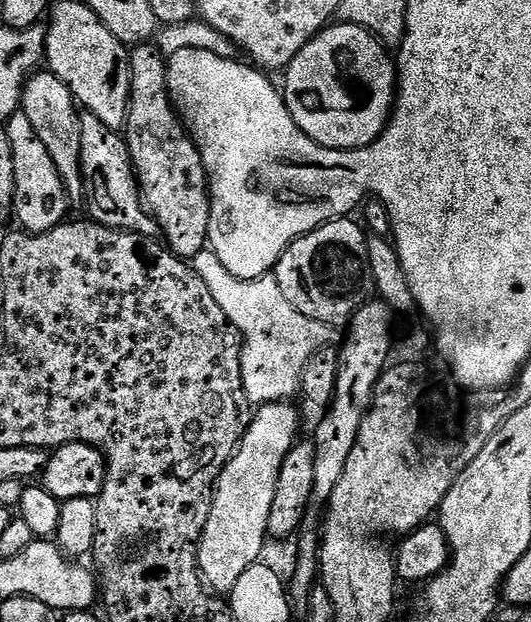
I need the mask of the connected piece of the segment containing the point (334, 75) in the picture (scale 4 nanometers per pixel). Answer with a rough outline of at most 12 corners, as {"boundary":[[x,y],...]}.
{"boundary":[[332,24],[283,71],[284,103],[331,150],[374,144],[398,66]]}

